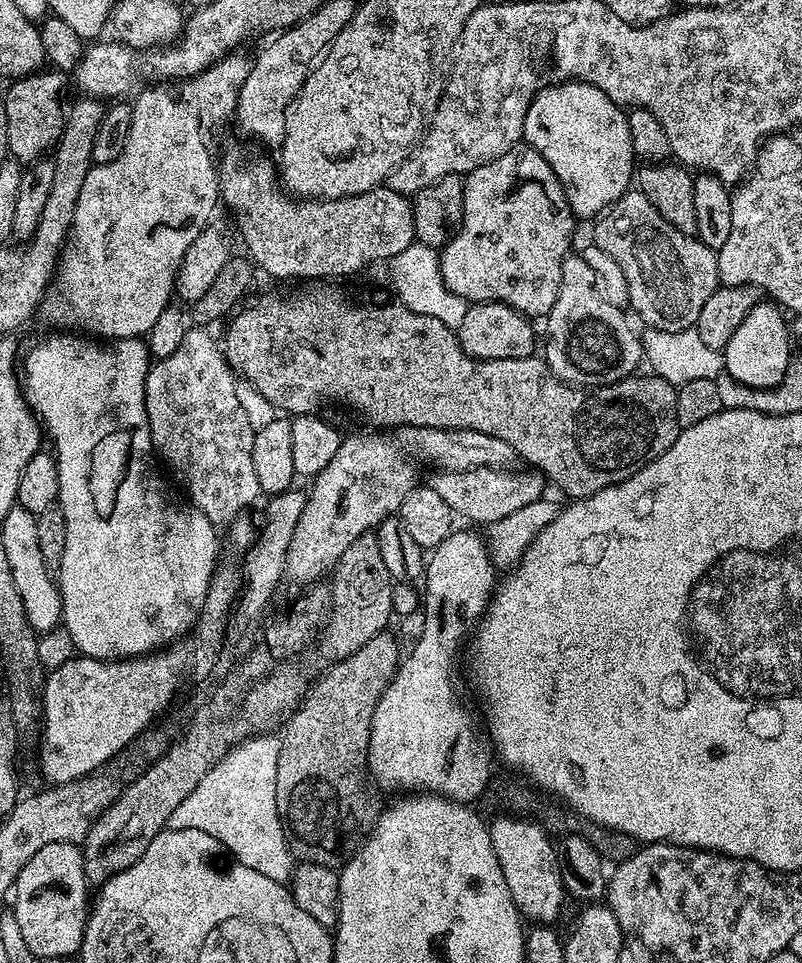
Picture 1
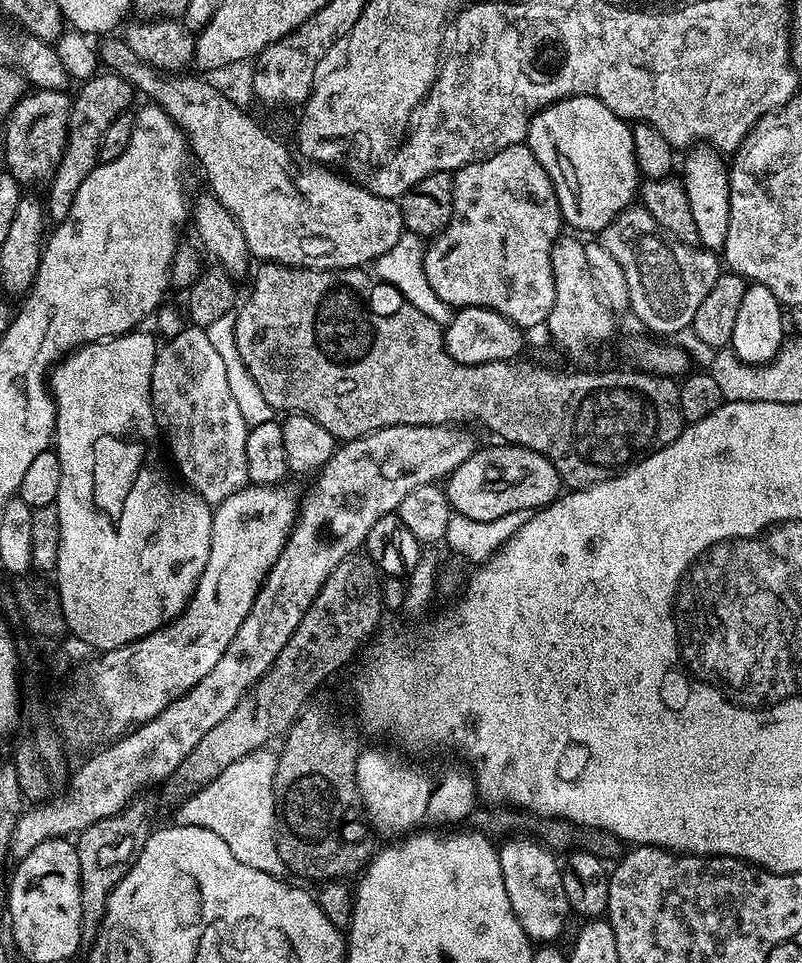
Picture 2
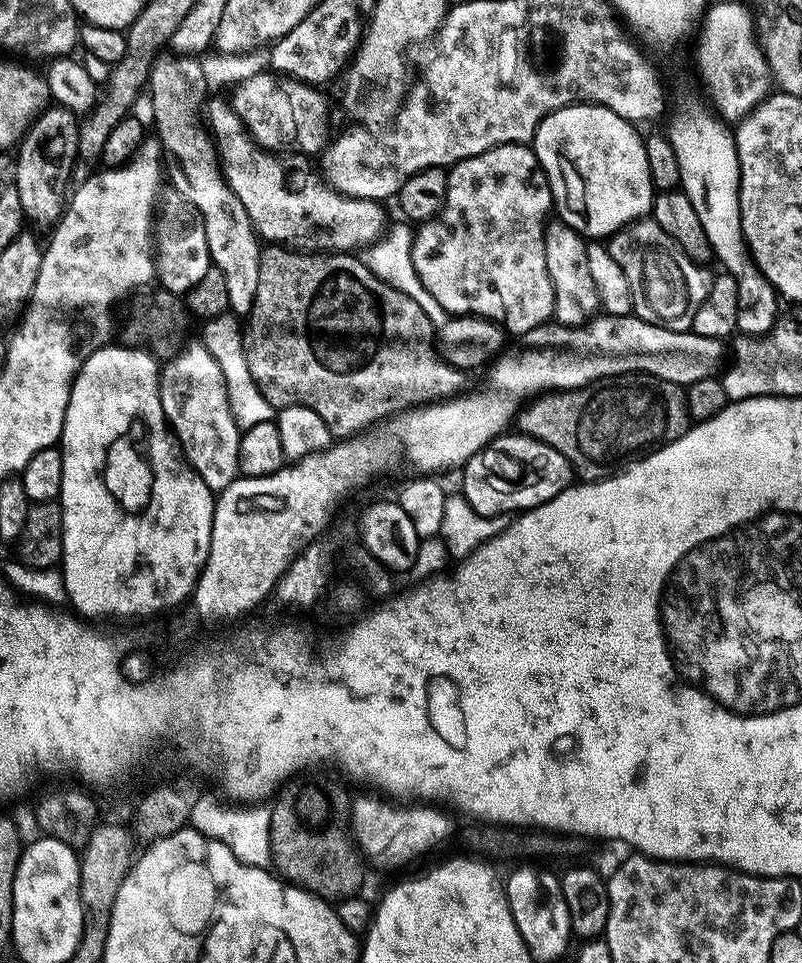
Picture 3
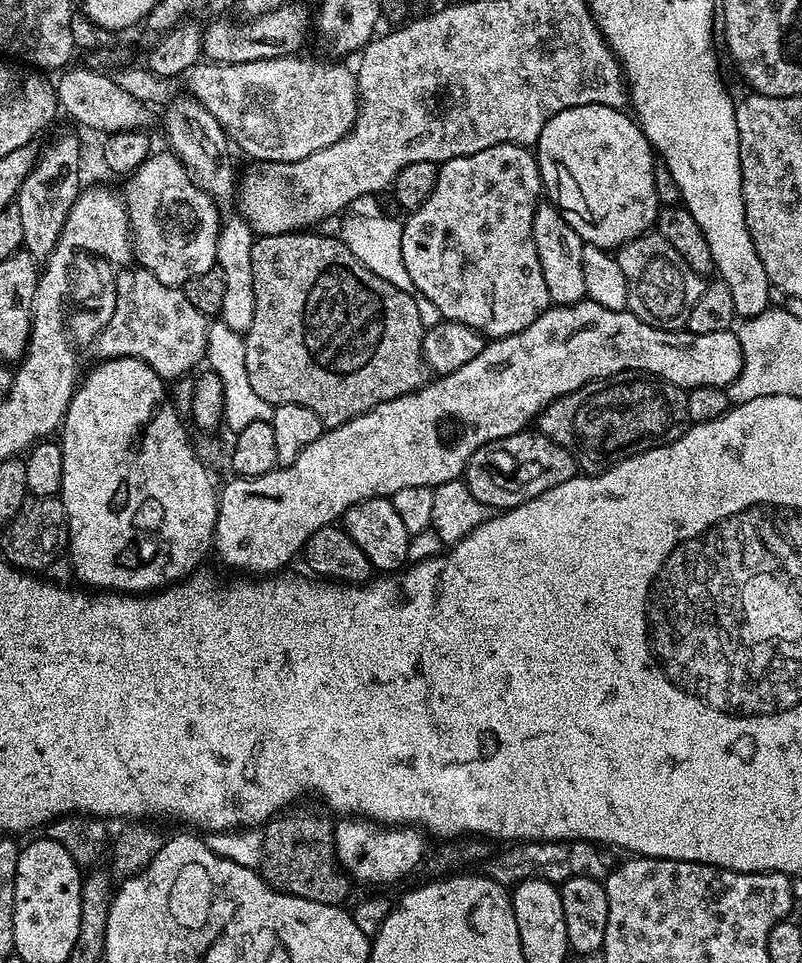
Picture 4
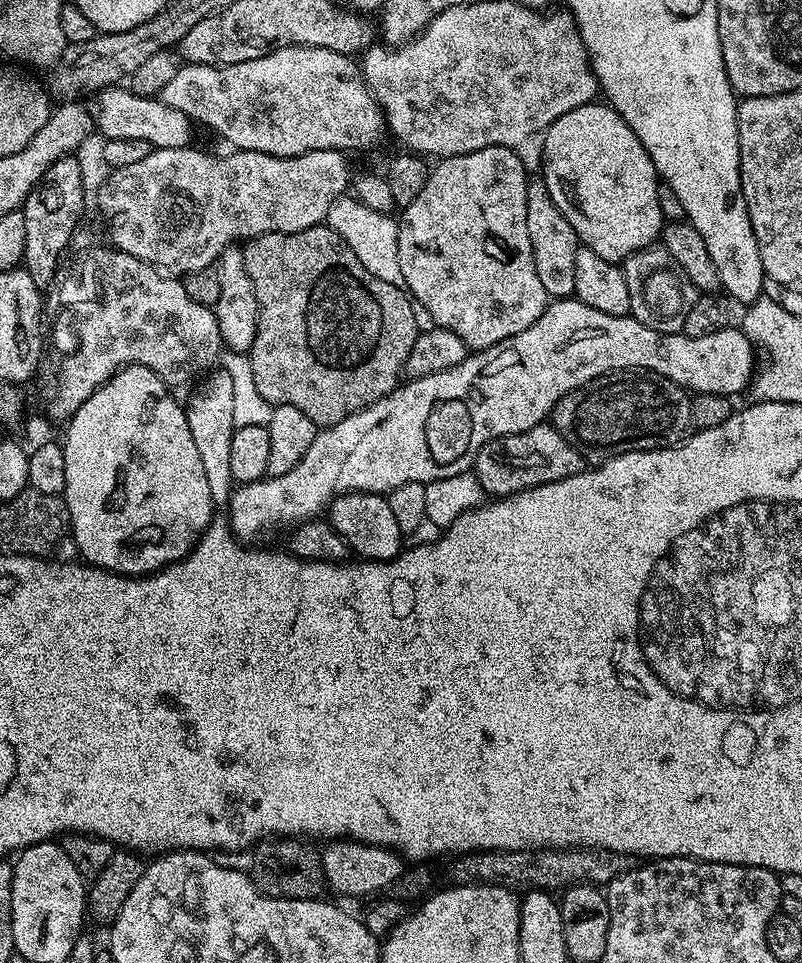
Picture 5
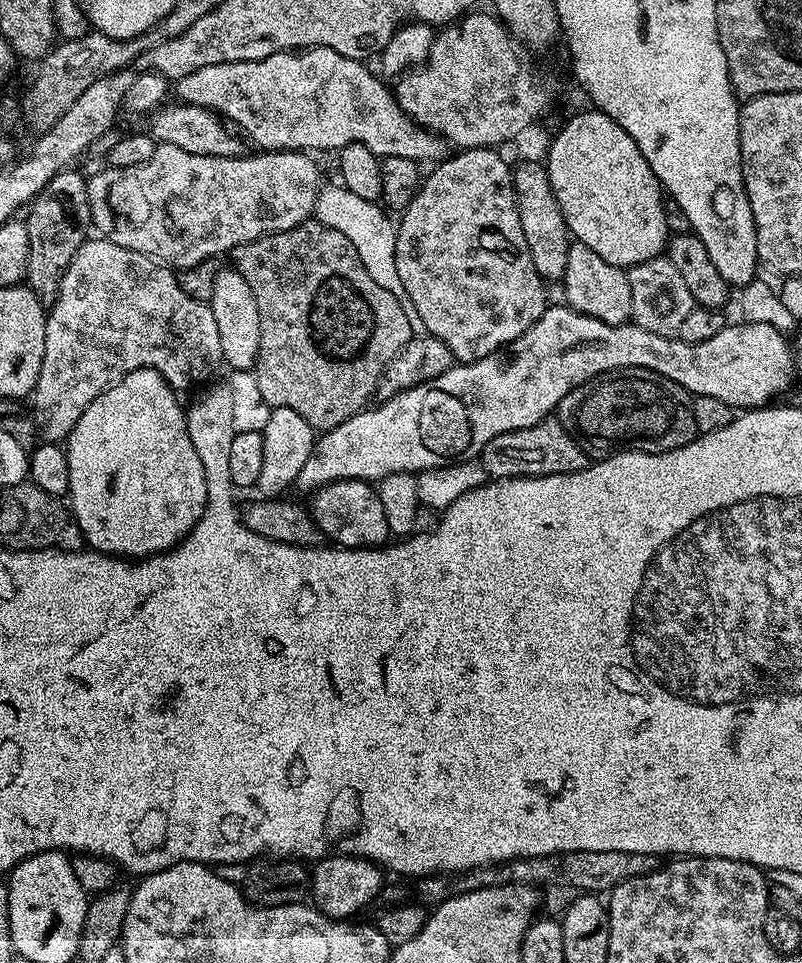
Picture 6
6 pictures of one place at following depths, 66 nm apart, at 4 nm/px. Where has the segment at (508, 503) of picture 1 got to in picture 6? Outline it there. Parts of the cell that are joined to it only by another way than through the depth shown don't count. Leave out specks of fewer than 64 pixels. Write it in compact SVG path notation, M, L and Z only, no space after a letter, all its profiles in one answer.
M556 418L543 420L522 430L498 434L498 438L490 438L478 460L493 480L510 480L513 476L570 474L587 468L590 463L590 457Z

